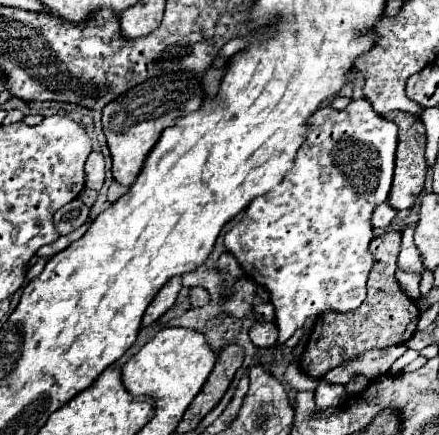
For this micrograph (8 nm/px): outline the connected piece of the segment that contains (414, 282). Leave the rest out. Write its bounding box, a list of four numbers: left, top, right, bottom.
[397,269,421,299]

